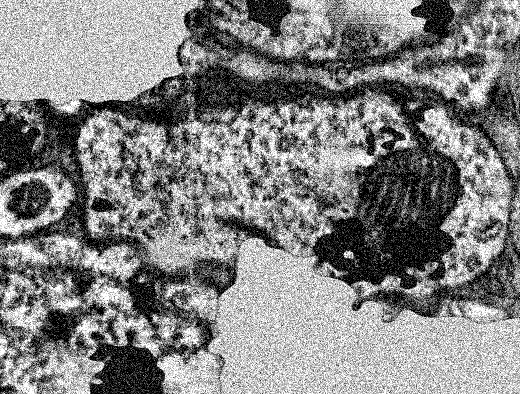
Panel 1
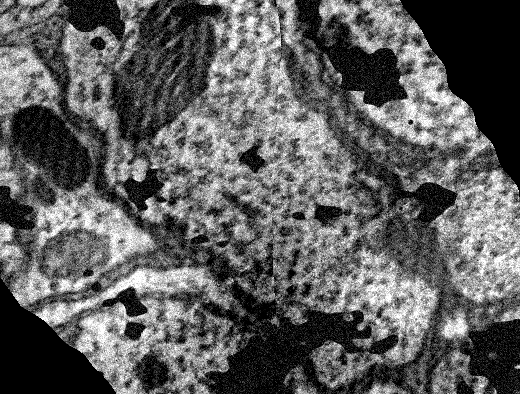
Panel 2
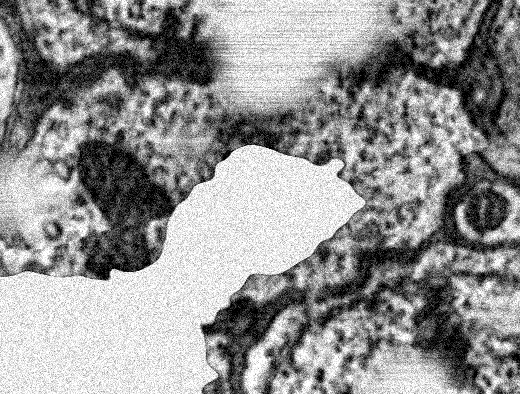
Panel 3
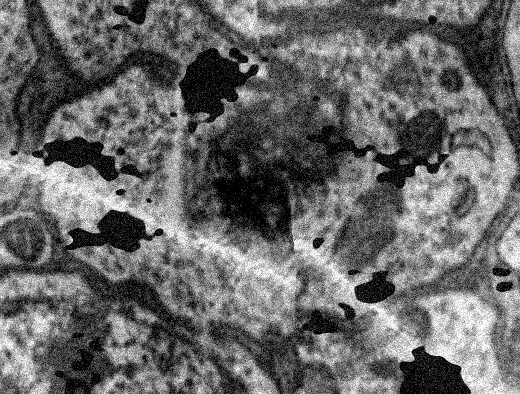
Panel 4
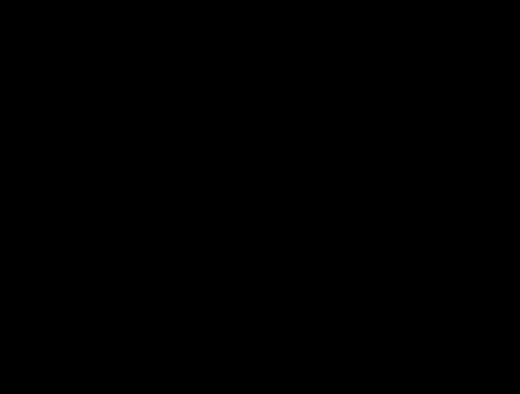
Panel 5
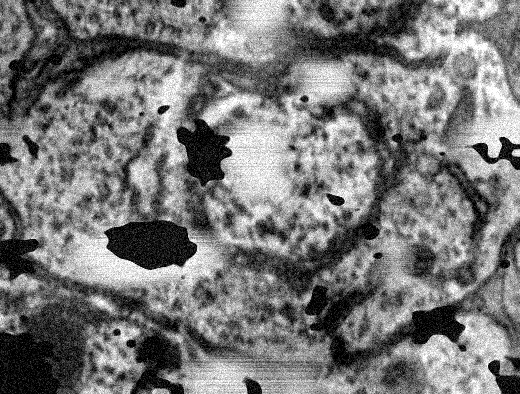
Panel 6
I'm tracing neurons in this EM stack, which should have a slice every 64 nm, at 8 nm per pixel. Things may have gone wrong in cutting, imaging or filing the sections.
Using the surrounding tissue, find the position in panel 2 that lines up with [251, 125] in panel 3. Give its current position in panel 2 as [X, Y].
[302, 161]

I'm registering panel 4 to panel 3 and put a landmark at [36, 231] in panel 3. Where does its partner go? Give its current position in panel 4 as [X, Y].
[483, 207]

